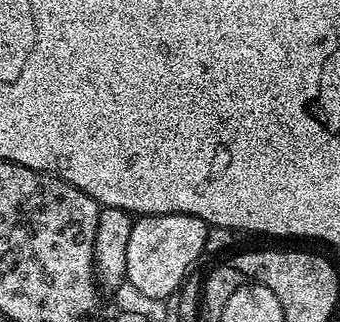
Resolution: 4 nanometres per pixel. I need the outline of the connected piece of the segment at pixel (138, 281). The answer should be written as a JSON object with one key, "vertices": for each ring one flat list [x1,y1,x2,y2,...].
{"vertices":[[174,212,160,216,140,216,130,231,126,247,126,283,132,284,147,300,174,297,188,279,191,267,204,255,208,225,201,218]]}

